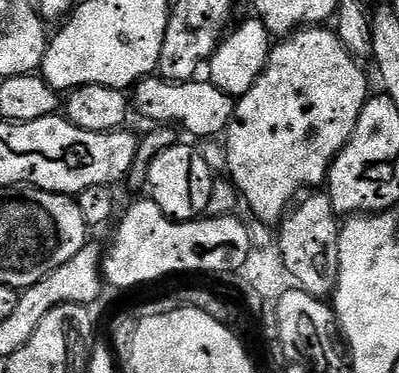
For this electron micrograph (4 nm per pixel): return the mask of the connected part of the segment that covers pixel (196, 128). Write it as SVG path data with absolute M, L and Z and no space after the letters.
M149 77L141 79L134 88L134 111L153 119L153 124L168 125L172 123L181 132L189 131L204 141L212 141L215 135L223 136L228 130L233 115L236 114L236 104L233 96L227 95L210 81L193 81L191 83L171 83L169 79Z

